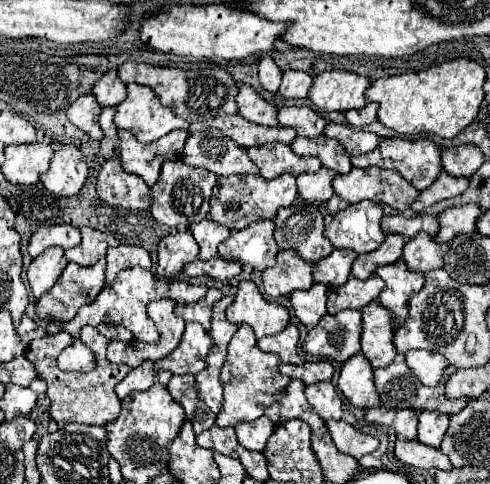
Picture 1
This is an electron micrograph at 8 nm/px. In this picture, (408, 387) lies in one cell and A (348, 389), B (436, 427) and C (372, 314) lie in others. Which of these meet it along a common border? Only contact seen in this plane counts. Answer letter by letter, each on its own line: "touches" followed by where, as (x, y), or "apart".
A: touches (376, 387)
B: touches (436, 410)
C: touches (386, 365)

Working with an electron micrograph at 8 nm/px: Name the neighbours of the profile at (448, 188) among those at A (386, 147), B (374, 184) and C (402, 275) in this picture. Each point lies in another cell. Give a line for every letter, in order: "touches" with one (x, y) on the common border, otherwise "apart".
A: touches (431, 182)
B: touches (414, 199)
C: apart

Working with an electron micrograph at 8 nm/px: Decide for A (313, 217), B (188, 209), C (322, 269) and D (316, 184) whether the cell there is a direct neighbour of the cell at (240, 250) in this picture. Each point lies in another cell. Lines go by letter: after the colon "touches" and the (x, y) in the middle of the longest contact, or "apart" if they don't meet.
A: touches (273, 234)
B: apart
C: apart
D: apart

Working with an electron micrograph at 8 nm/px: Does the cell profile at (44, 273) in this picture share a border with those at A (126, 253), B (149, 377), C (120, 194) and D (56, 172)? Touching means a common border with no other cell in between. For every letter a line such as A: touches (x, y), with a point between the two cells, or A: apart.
A: apart
B: apart
C: apart
D: apart

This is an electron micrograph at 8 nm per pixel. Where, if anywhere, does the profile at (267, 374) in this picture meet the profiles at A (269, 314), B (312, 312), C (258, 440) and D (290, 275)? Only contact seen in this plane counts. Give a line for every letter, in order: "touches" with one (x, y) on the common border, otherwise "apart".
A: touches (251, 329)
B: apart
C: touches (249, 421)
D: apart

